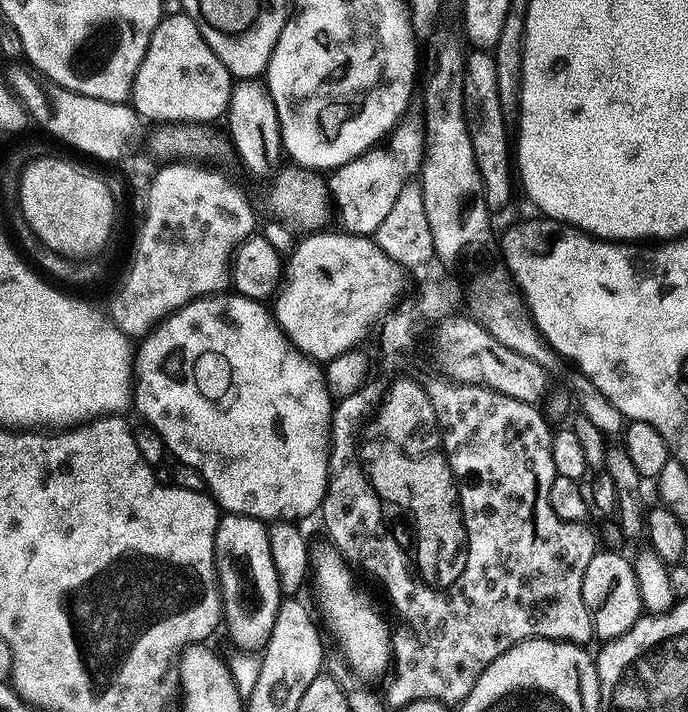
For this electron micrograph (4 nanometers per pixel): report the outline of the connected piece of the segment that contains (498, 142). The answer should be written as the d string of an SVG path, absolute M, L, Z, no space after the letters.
M472 50L467 53L464 62L464 120L468 124L470 142L474 146L474 158L484 187L484 201L488 203L489 209L504 208L512 196L514 160L510 155L509 121L502 110L498 94L496 57L491 51Z

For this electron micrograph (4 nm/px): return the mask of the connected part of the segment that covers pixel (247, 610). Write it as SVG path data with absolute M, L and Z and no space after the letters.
M230 512L221 515L216 524L216 560L221 576L221 595L224 601L223 619L232 640L244 650L265 647L274 628L282 599L274 558L270 558L269 525L257 518Z

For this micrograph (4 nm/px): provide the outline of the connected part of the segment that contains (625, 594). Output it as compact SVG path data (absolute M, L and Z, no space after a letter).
M598 550L594 558L590 558L586 574L582 574L582 598L586 602L588 613L592 615L592 630L597 641L607 642L626 634L642 614L633 561L628 561L616 552Z

